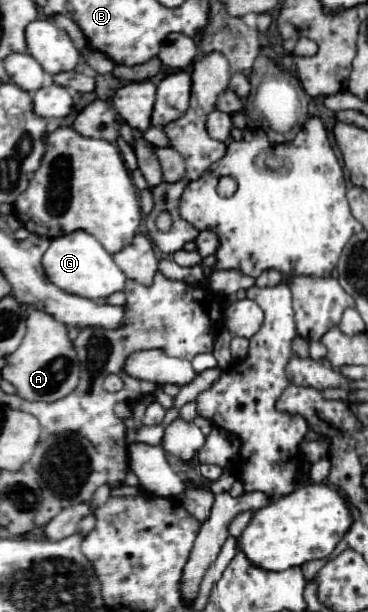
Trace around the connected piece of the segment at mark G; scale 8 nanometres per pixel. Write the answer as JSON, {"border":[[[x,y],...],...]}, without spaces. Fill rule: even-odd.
{"border":[[[74,231],[52,239],[48,251],[42,257],[42,265],[48,279],[56,287],[86,299],[106,299],[112,293],[122,291],[126,283],[126,275],[114,263],[112,255],[86,231]]]}

